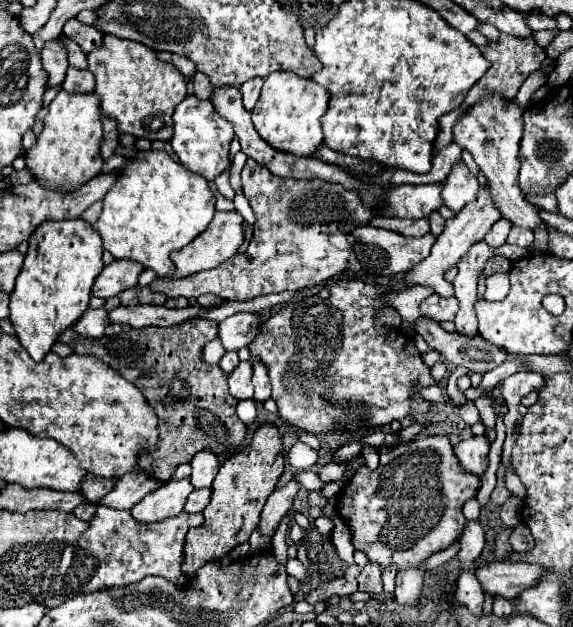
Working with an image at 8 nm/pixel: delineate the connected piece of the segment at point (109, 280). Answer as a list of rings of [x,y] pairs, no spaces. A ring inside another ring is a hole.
[[[114,260],[104,266],[100,276],[94,282],[92,294],[100,298],[118,296],[122,290],[134,288],[138,284],[138,276],[144,272],[144,266],[134,260]]]

